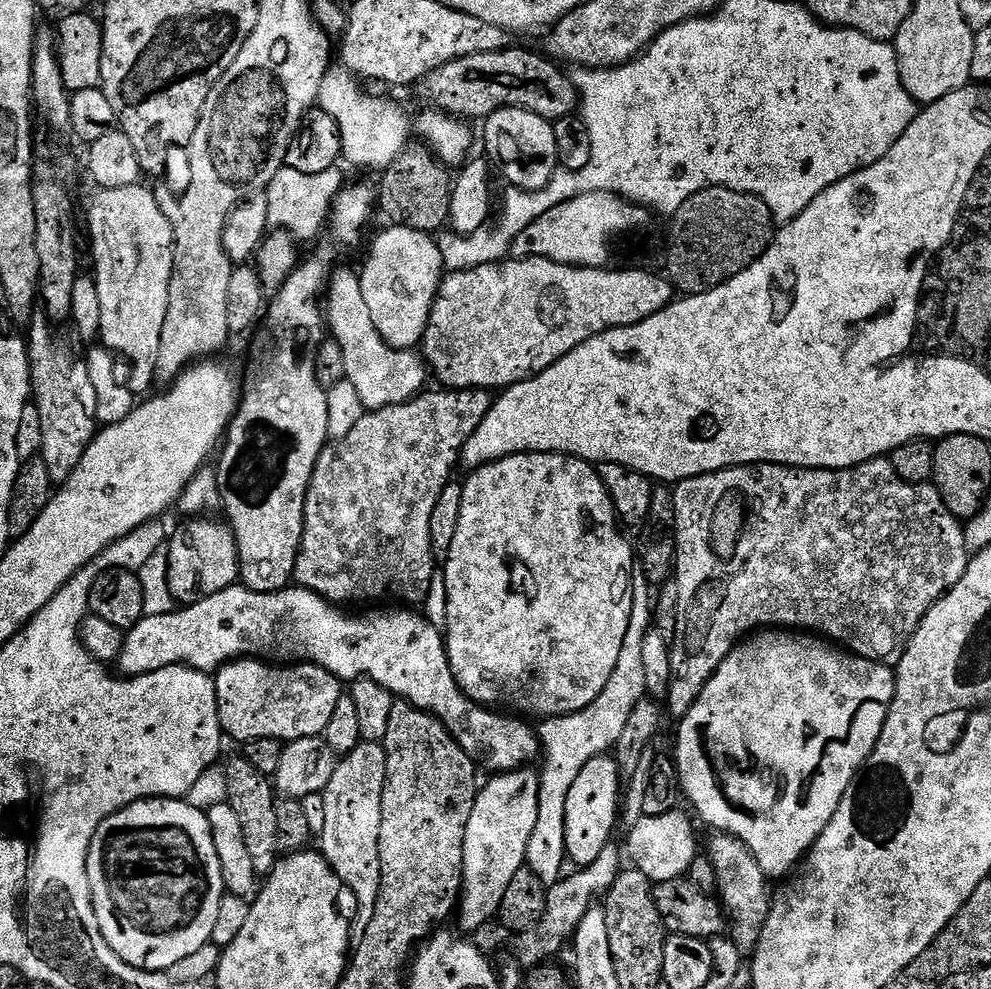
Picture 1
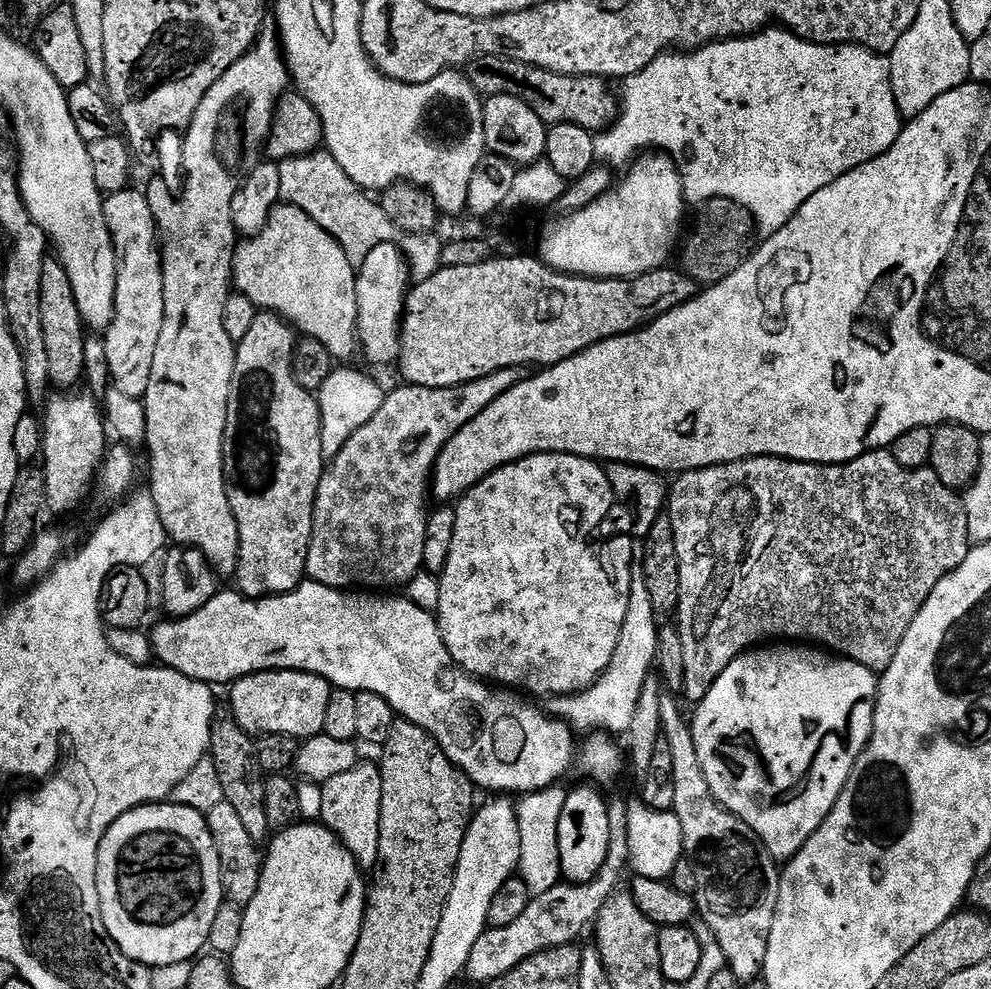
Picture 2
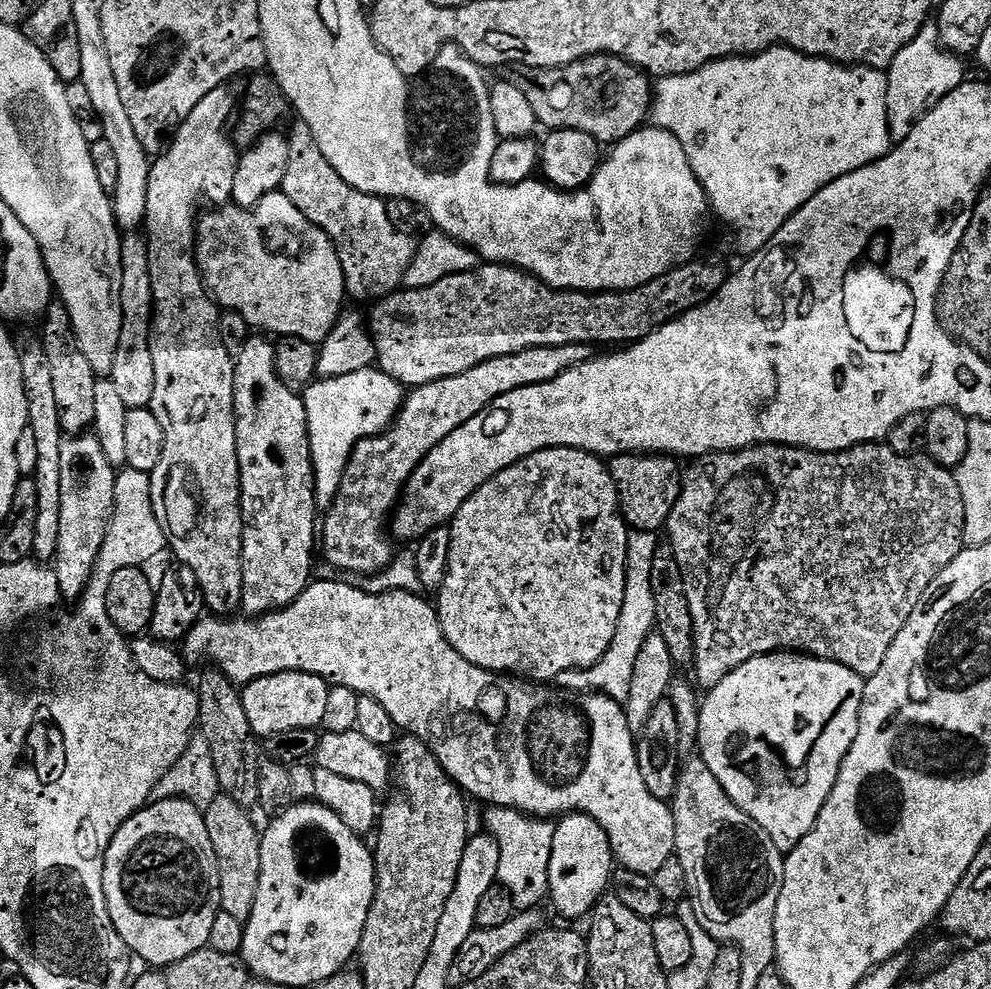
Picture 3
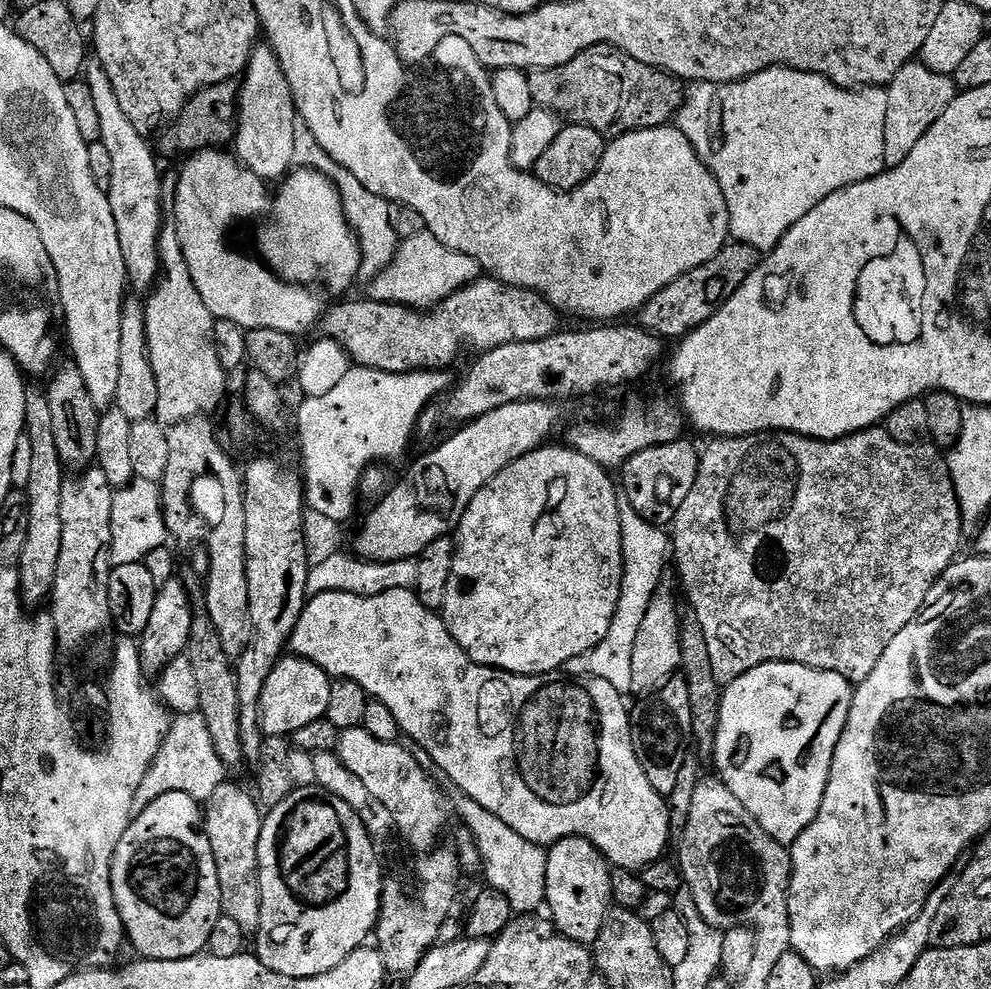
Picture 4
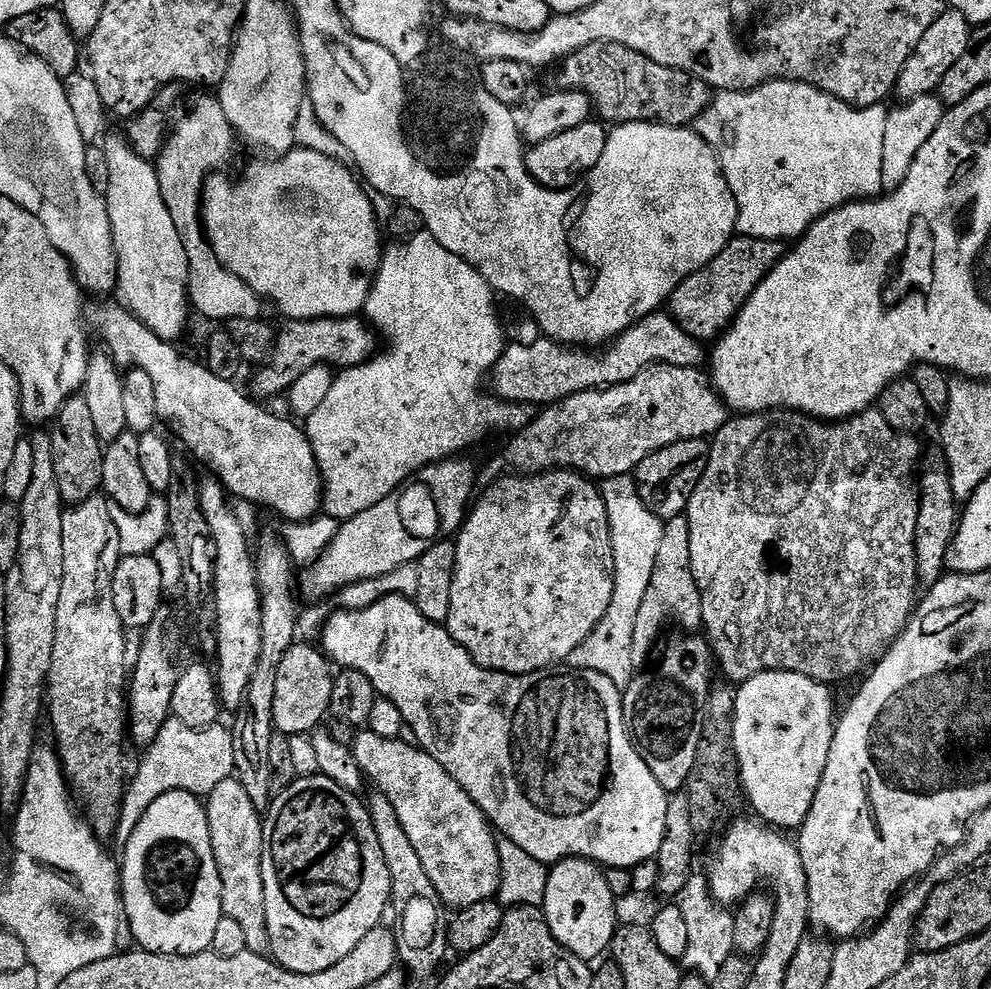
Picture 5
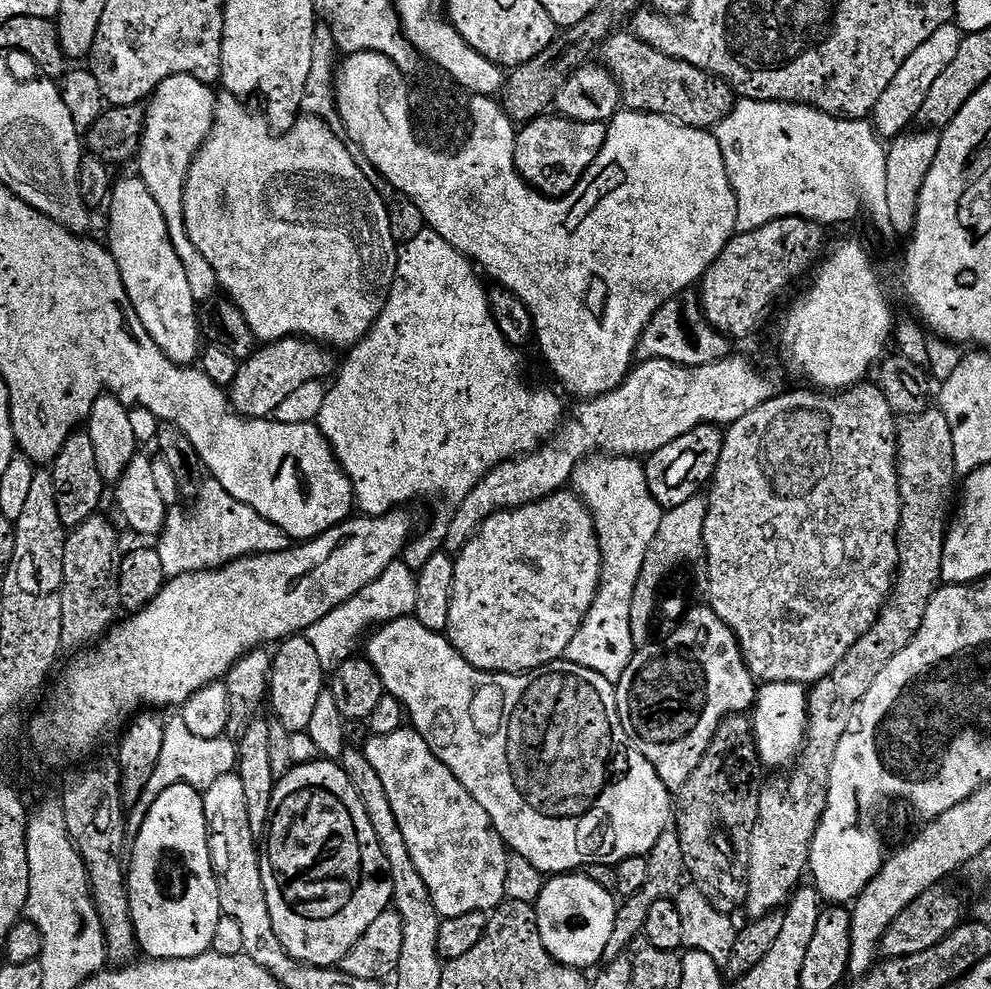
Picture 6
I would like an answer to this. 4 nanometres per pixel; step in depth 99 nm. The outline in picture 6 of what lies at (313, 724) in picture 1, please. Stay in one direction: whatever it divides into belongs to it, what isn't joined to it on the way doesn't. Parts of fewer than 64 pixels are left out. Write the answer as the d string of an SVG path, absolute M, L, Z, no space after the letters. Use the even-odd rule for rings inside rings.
M304 634L288 637L275 649L272 674L268 678L268 700L272 704L274 720L282 723L291 734L307 733L318 697L325 691L326 673L318 660L317 651Z

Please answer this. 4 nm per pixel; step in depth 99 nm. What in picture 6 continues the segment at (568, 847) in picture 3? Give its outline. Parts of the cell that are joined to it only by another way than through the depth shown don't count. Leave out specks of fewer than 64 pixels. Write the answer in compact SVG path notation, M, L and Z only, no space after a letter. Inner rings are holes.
M556 874L545 883L534 907L542 942L558 962L588 970L591 964L599 965L604 960L618 907L617 897L611 891L603 889L585 874Z

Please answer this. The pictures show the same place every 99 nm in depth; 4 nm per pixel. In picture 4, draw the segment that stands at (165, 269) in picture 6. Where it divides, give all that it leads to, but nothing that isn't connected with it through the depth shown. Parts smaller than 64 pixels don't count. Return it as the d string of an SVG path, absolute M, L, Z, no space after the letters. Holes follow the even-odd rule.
M98 62L87 65L86 79L90 86L90 94L94 98L94 107L98 113L102 134L100 143L106 146L110 153L111 173L110 186L106 189L110 210L114 214L114 222L118 226L118 242L122 242L122 258L126 262L126 270L131 287L136 287L137 293L144 294L155 285L162 269L160 267L160 168L156 165L158 161L157 153L153 145L149 143L145 136L138 130L134 130L130 118L126 118L126 113L122 111L118 98L114 95L114 86L110 86L110 78L106 78L106 70Z

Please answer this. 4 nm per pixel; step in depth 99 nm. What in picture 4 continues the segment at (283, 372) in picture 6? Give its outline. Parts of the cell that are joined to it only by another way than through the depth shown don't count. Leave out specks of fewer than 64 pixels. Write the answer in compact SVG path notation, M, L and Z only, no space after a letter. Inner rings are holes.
M481 278L472 284L451 292L445 300L427 311L407 308L404 304L387 304L371 298L348 300L325 311L318 321L323 339L336 340L346 350L349 361L362 368L383 372L418 372L421 370L448 370L460 356L463 348L473 348L473 353L489 352L491 348L514 342L534 342L553 336L561 327L561 313L546 302L544 296L525 288L510 286L501 280Z

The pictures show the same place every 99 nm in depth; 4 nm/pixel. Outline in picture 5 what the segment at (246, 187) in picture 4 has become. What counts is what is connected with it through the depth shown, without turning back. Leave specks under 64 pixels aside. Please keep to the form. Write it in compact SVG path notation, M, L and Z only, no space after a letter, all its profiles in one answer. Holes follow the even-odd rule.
M215 95L204 96L184 117L175 121L169 131L164 148L154 163L158 174L158 186L162 186L162 199L166 201L166 210L182 234L182 246L186 246L188 263L188 298L193 309L196 308L208 320L227 322L238 318L261 319L262 301L260 295L242 278L238 278L212 252L208 238L204 234L202 223L202 201L204 184L232 156L232 147L238 144L238 137L232 131L230 118L222 110Z

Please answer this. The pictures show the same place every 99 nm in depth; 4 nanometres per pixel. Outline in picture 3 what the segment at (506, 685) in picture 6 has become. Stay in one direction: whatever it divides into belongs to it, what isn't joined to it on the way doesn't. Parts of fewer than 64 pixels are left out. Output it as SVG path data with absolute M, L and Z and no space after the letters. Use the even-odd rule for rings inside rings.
M318 580L309 583L304 593L293 604L283 608L281 612L270 612L259 618L221 618L215 614L201 618L188 631L188 635L182 641L182 655L185 661L192 665L209 660L207 663L211 667L217 668L237 686L246 685L252 680L270 674L309 672L315 676L321 676L323 680L328 681L329 685L341 684L362 696L373 696L375 700L382 702L382 706L386 706L390 718L394 718L397 729L420 739L434 754L434 758L438 758L438 762L446 770L448 777L455 784L459 784L469 797L477 796L478 799L485 800L485 805L513 808L537 818L556 818L561 814L581 812L584 816L594 818L594 822L598 822L598 826L602 826L602 830L606 830L606 834L610 838L612 855L623 867L648 877L656 873L658 866L662 866L662 862L666 862L672 857L675 850L672 810L665 801L654 798L654 794L650 794L650 790L646 790L646 782L642 782L642 770L638 766L638 758L636 757L637 737L626 722L624 705L621 701L612 700L608 696L599 694L569 694L559 687L549 687L544 682L529 682L523 678L513 678L499 672L488 672L484 668L466 662L466 658L462 658L462 654L458 654L458 650L454 650L454 646L450 646L450 642L440 625L439 611L433 605L431 608L424 601L423 595L397 591L372 596L351 583L348 585L343 584L340 580Z

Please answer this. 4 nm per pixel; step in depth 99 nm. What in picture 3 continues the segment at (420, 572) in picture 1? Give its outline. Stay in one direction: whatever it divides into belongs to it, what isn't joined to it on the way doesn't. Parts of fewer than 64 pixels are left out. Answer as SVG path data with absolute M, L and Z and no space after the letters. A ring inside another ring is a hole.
M571 344L570 346L542 346L522 350L518 354L506 354L502 358L490 358L490 362L482 362L482 366L474 366L474 370L466 370L466 374L454 374L454 378L442 378L438 382L430 382L413 387L404 397L404 405L400 407L400 413L389 424L386 431L379 436L371 436L354 446L354 450L348 459L346 470L342 474L342 486L338 486L338 494L334 498L332 507L327 509L322 520L322 552L324 548L324 560L332 568L338 568L344 572L352 572L351 575L376 574L385 570L392 564L394 557L393 537L386 525L390 517L396 511L408 480L414 474L414 470L458 426L470 422L490 402L502 398L502 394L510 394L514 390L522 390L526 386L538 386L542 382L550 382L558 378L566 370L577 368L594 356L593 349L587 344Z

